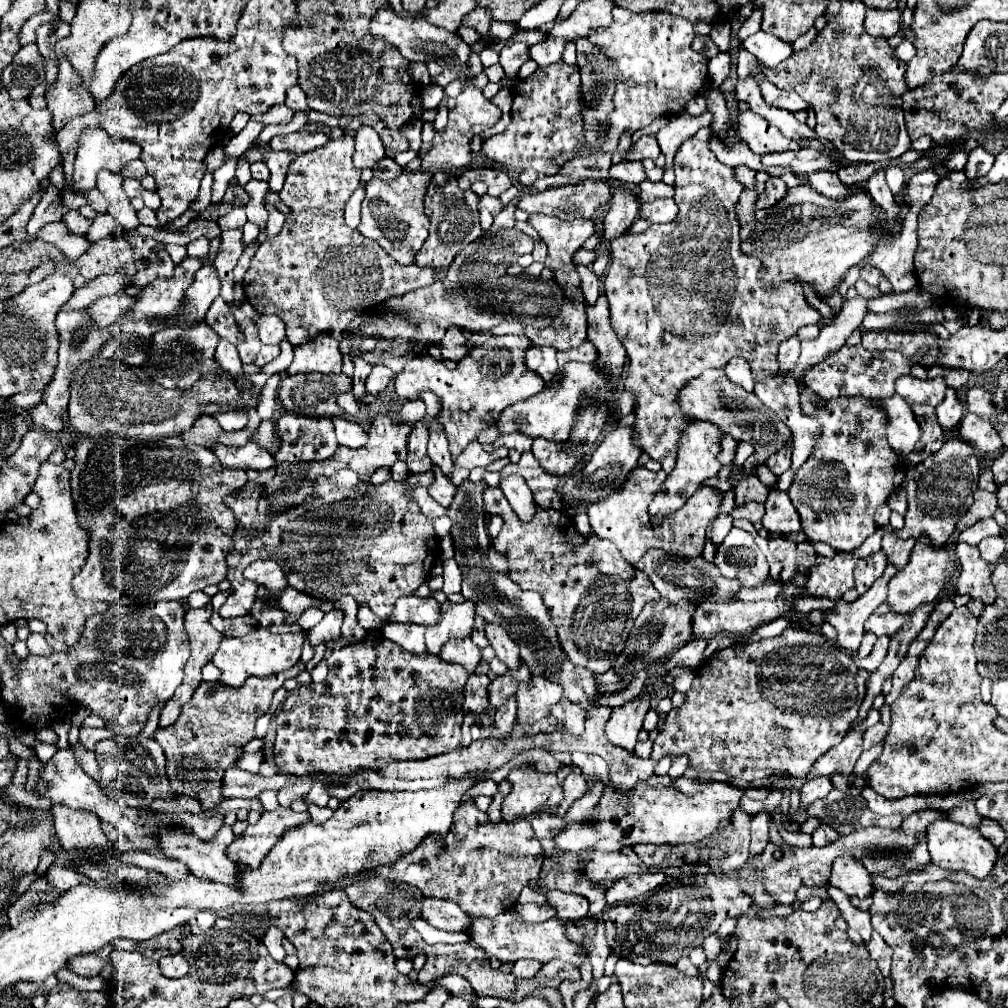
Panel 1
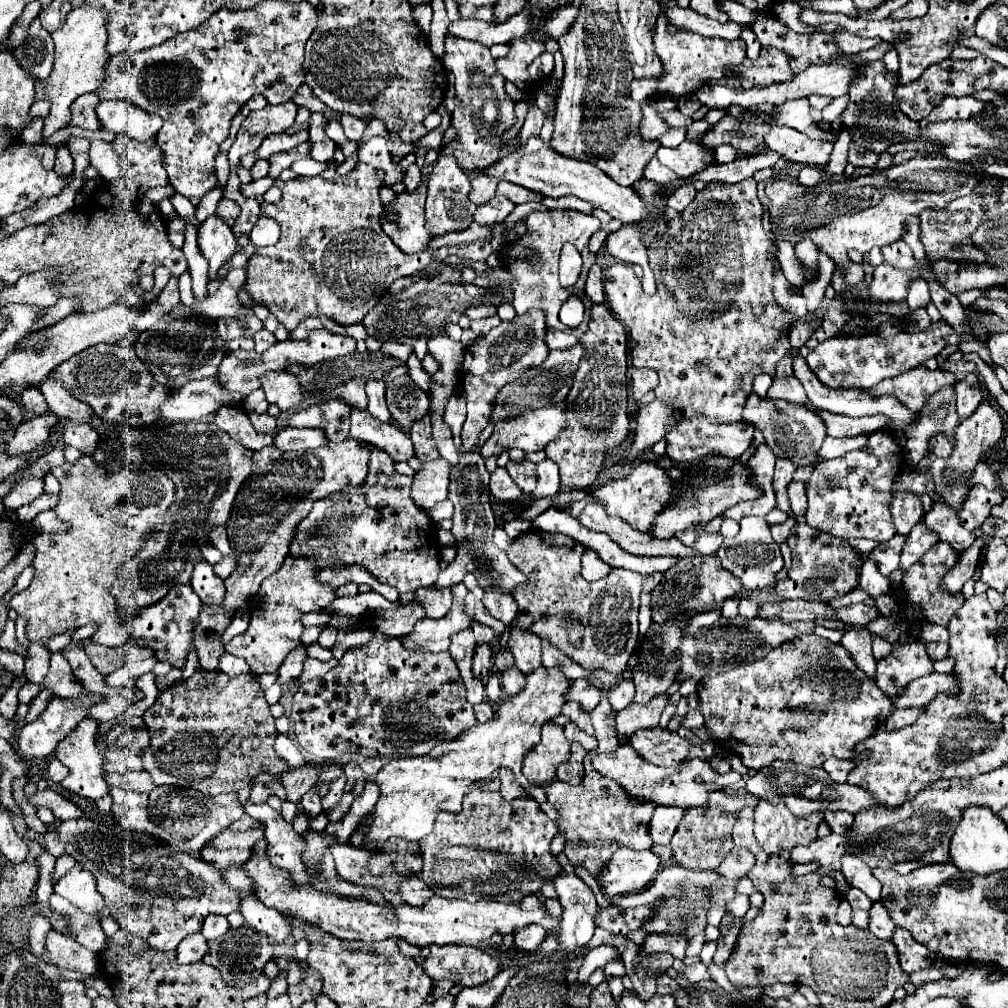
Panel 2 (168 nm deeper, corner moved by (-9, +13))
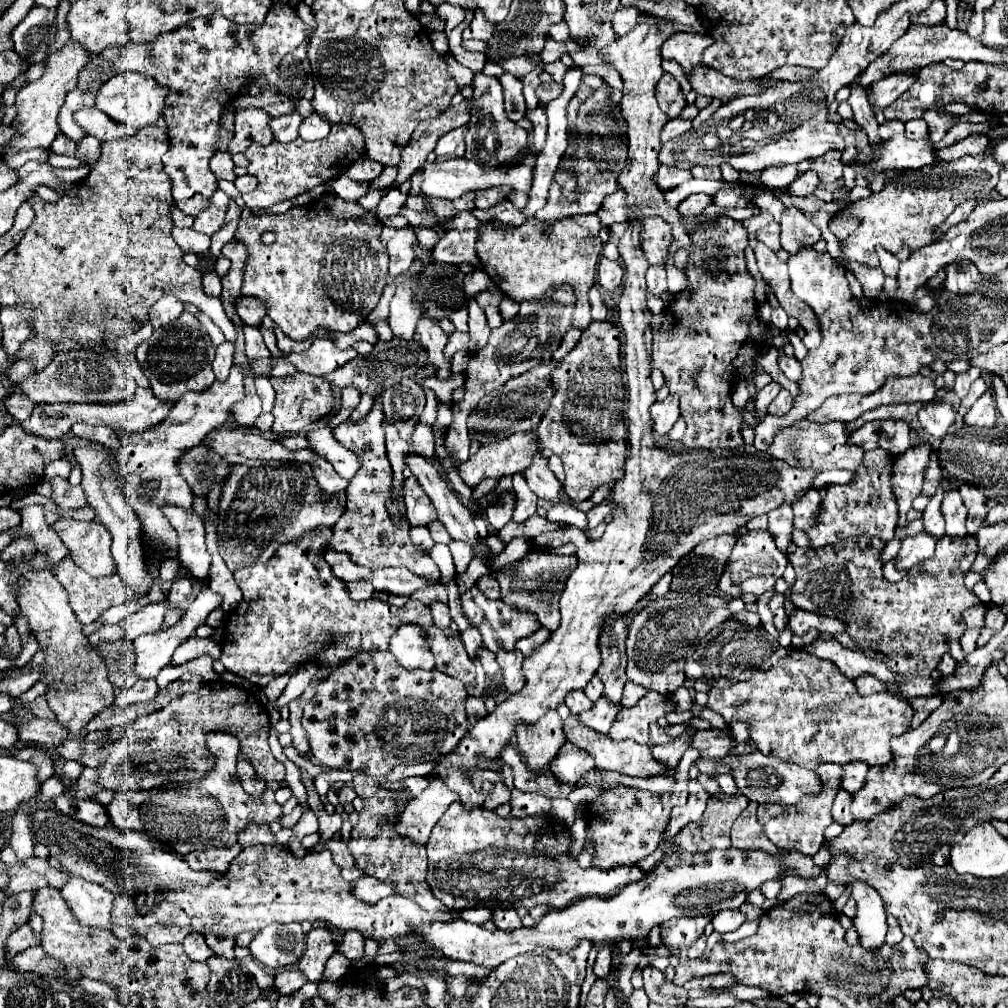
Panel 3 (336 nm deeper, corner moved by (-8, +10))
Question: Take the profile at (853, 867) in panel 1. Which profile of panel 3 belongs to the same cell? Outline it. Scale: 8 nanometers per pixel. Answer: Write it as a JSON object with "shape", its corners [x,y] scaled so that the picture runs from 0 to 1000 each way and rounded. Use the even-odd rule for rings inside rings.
{"shape":[[[847,873],[843,877],[845,889],[851,897],[847,919],[853,927],[853,937],[861,942],[867,942],[877,937],[879,929],[879,903],[877,895],[867,879],[857,873]]]}

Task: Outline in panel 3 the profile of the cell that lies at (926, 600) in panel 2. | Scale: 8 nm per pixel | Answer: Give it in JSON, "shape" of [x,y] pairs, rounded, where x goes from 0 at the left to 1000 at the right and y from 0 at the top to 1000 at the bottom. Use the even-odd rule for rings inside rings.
{"shape":[[[935,532],[931,536],[929,548],[925,556],[917,556],[909,560],[905,565],[901,565],[901,571],[895,573],[893,577],[883,579],[875,571],[875,560],[873,560],[873,548],[877,544],[877,538],[871,534],[843,534],[835,536],[825,542],[815,542],[815,544],[794,544],[788,538],[782,542],[782,554],[786,562],[790,563],[790,579],[786,581],[786,595],[790,595],[790,603],[796,605],[806,605],[812,609],[819,611],[829,611],[837,613],[845,621],[857,623],[857,631],[851,627],[847,629],[849,641],[859,641],[873,645],[880,650],[881,654],[903,653],[907,655],[907,667],[909,671],[923,672],[924,667],[930,663],[933,653],[940,647],[938,635],[942,633],[952,633],[956,629],[956,619],[952,617],[952,609],[956,603],[966,601],[970,597],[968,589],[956,581],[956,571],[962,565],[966,554],[968,554],[968,534],[958,532],[956,536],[946,536],[940,532]]]}

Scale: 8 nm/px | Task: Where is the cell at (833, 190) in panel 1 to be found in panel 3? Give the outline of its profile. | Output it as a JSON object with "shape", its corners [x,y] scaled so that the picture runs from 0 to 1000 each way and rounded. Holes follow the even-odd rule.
{"shape":[[[802,169],[798,173],[794,173],[784,185],[782,185],[782,190],[788,192],[788,194],[800,194],[800,192],[806,192],[812,185],[812,177],[810,177],[810,171]]]}

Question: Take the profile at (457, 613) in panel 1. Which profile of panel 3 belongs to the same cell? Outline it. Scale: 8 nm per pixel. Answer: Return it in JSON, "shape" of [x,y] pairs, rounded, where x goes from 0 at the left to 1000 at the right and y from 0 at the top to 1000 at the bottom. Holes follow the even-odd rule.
{"shape":[[[411,619],[397,621],[395,627],[389,631],[389,643],[385,643],[393,657],[401,663],[431,663],[431,649],[425,639],[425,629]]]}

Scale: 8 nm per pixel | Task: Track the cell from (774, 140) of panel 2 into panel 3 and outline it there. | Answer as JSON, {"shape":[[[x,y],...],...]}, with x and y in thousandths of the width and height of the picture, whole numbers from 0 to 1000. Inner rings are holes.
{"shape":[[[823,149],[813,157],[804,159],[804,169],[808,169],[813,181],[827,181],[835,175],[834,151]]]}

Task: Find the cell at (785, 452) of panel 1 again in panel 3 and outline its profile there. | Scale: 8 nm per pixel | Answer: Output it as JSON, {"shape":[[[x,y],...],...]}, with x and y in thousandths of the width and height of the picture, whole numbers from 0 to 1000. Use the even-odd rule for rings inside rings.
{"shape":[[[782,500],[772,502],[768,508],[762,508],[762,526],[766,526],[774,546],[780,546],[786,536],[786,504]]]}

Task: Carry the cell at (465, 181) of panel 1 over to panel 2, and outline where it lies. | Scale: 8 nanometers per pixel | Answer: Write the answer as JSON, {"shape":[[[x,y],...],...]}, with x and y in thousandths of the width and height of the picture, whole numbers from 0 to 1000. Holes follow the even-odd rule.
{"shape":[[[477,172],[475,174],[469,174],[467,176],[467,191],[465,191],[465,197],[471,203],[483,201],[491,193],[493,182],[495,182],[495,178],[489,178],[489,176],[483,176],[483,174],[477,174]]]}

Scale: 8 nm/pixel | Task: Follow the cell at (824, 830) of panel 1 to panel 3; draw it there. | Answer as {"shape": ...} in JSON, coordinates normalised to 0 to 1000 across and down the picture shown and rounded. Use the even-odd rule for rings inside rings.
{"shape":[[[831,784],[829,788],[829,794],[827,794],[827,802],[825,802],[825,810],[831,817],[835,819],[841,819],[847,812],[843,808],[843,788],[839,784]]]}

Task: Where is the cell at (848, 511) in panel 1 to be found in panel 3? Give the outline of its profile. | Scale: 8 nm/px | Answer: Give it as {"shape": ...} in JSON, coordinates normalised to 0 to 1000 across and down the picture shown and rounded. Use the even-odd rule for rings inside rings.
{"shape":[[[875,446],[857,448],[853,462],[845,470],[845,478],[839,482],[821,482],[812,506],[810,506],[810,520],[798,526],[804,534],[804,542],[813,544],[821,540],[829,540],[837,534],[873,534],[883,538],[887,534],[889,518],[889,494],[885,494],[885,480],[881,478],[885,470],[885,452]]]}

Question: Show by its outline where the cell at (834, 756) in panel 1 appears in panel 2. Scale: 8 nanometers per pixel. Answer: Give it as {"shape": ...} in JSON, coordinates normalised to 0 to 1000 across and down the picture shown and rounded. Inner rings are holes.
{"shape":[[[924,668],[924,670],[918,670],[914,674],[904,676],[898,682],[898,686],[892,688],[886,705],[898,703],[898,701],[916,701],[924,693],[928,693],[928,689],[932,689],[932,688],[943,688],[945,689],[949,686],[951,686],[951,680],[947,678],[945,668],[939,668],[939,670]]]}

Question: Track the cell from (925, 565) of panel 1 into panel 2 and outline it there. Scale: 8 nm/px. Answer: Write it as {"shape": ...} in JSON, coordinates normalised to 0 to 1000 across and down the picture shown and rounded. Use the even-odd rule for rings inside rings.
{"shape":[[[926,499],[916,519],[926,527],[930,527],[932,535],[941,537],[947,547],[957,547],[967,537],[967,531],[953,523],[951,511],[938,499]]]}

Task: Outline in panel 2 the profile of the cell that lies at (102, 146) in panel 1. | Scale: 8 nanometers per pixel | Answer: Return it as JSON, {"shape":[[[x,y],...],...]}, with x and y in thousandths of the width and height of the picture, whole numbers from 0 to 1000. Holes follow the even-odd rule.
{"shape":[[[124,98],[100,100],[96,104],[96,116],[104,130],[110,130],[114,134],[128,132],[136,140],[146,140],[160,128],[158,114],[148,114],[148,110],[140,110],[140,106],[124,102]]]}

